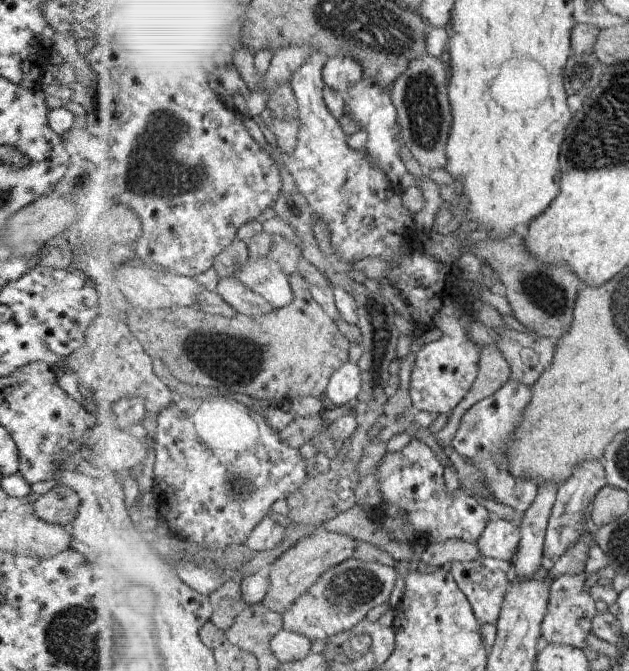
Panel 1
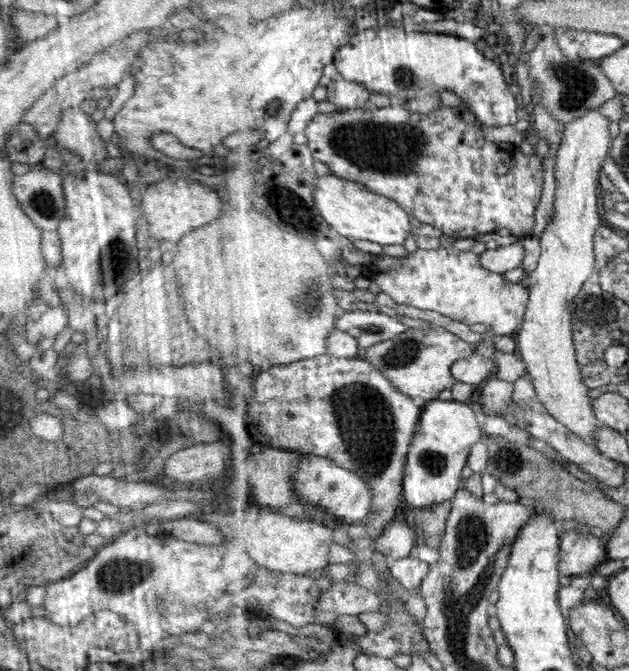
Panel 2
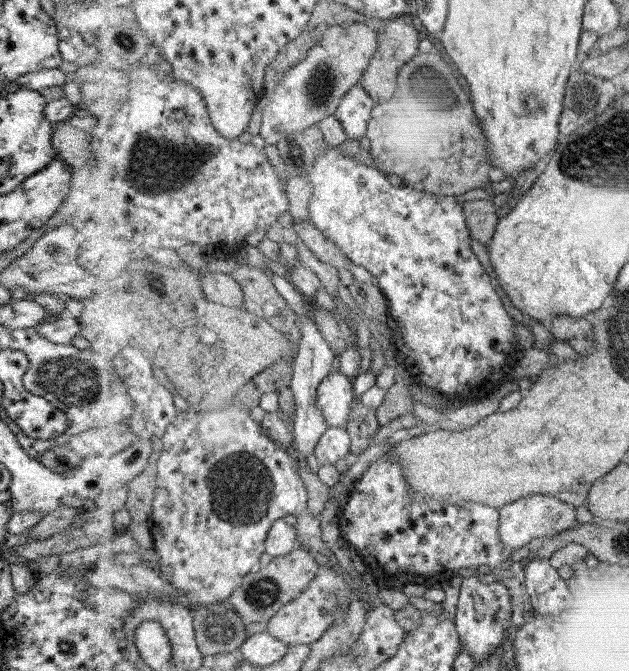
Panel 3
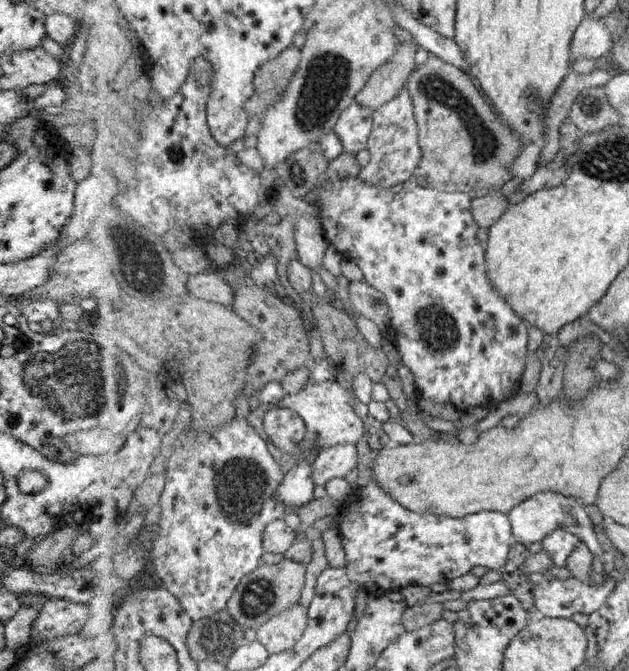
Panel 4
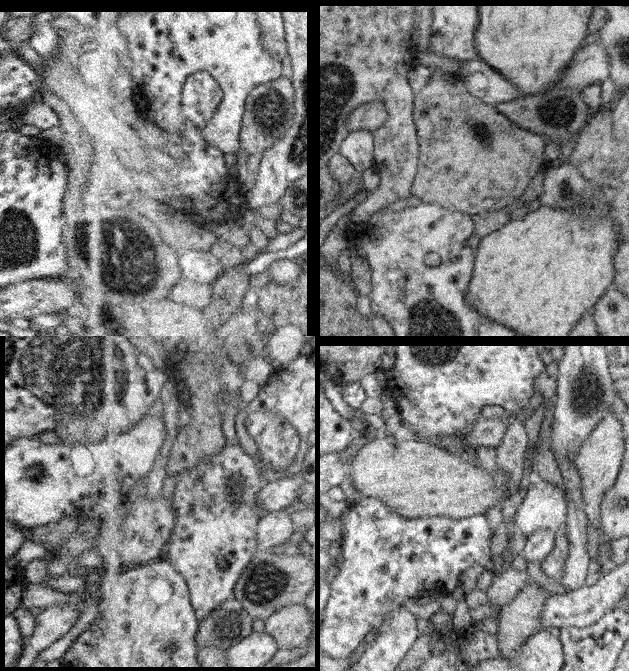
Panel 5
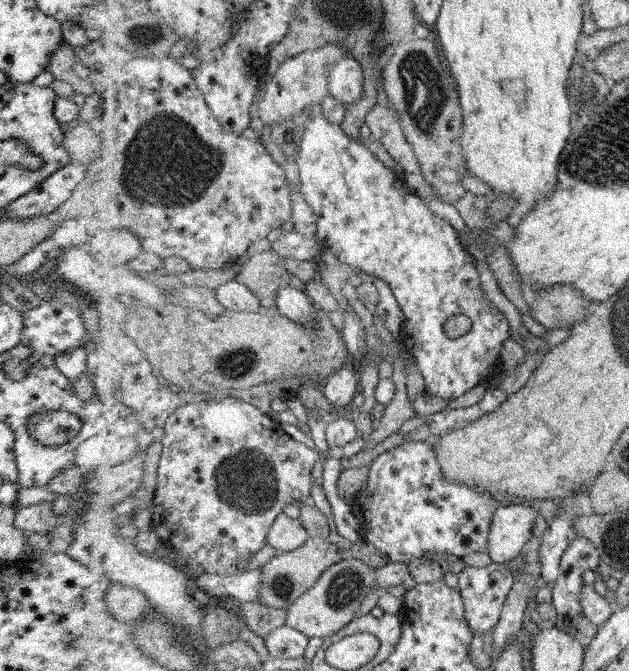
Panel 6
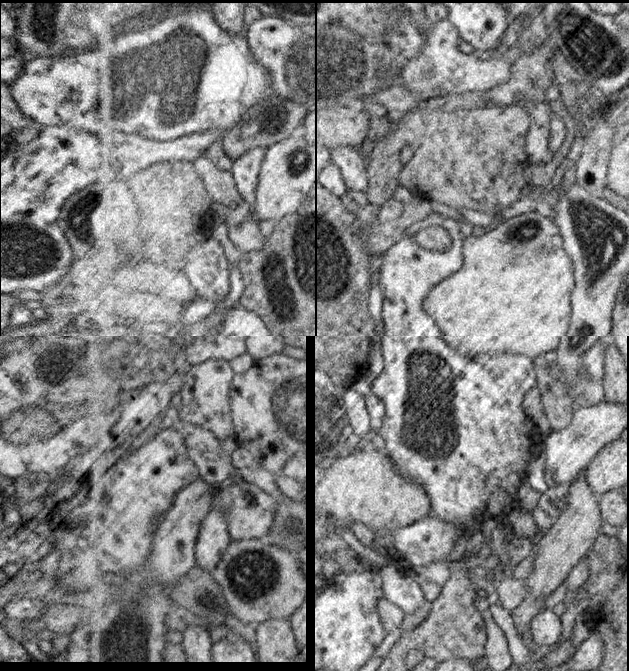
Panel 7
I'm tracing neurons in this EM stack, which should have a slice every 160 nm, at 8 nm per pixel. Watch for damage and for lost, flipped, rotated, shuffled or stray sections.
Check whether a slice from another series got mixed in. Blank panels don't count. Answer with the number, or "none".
2

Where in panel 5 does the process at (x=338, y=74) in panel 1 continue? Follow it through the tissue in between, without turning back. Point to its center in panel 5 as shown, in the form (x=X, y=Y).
(x=359, y=148)

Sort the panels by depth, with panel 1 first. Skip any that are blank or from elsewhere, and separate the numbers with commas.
1, 6, 3, 4, 5, 7

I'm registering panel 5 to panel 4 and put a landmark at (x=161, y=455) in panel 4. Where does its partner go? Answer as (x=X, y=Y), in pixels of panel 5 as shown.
(x=157, y=455)

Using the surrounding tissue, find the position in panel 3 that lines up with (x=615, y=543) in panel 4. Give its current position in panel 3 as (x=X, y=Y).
(x=608, y=541)

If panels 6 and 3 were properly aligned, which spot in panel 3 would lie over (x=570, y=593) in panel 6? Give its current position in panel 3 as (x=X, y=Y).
(x=567, y=594)

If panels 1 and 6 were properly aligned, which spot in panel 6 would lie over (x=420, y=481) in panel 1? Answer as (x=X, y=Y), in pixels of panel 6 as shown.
(x=421, y=478)

